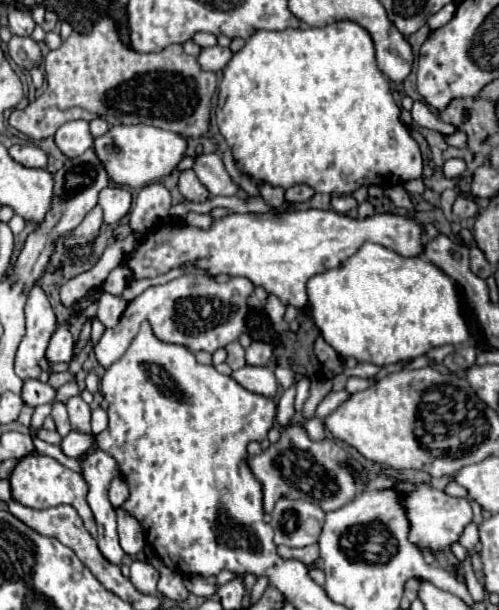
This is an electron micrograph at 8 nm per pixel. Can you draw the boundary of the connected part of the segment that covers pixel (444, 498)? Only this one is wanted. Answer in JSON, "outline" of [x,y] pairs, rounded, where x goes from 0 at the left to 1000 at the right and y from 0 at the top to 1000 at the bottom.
{"outline":[[[768,766],[756,772],[756,779],[792,785],[788,802],[800,808],[800,825],[812,834],[812,848],[820,854],[820,887],[836,893],[844,903],[860,903],[864,910],[876,910],[892,900],[900,900],[908,890],[916,890],[916,880],[928,874],[928,867],[944,857],[948,838],[936,818],[904,815],[892,805],[872,802],[864,792],[828,792],[800,782],[800,775],[784,766]]]}

